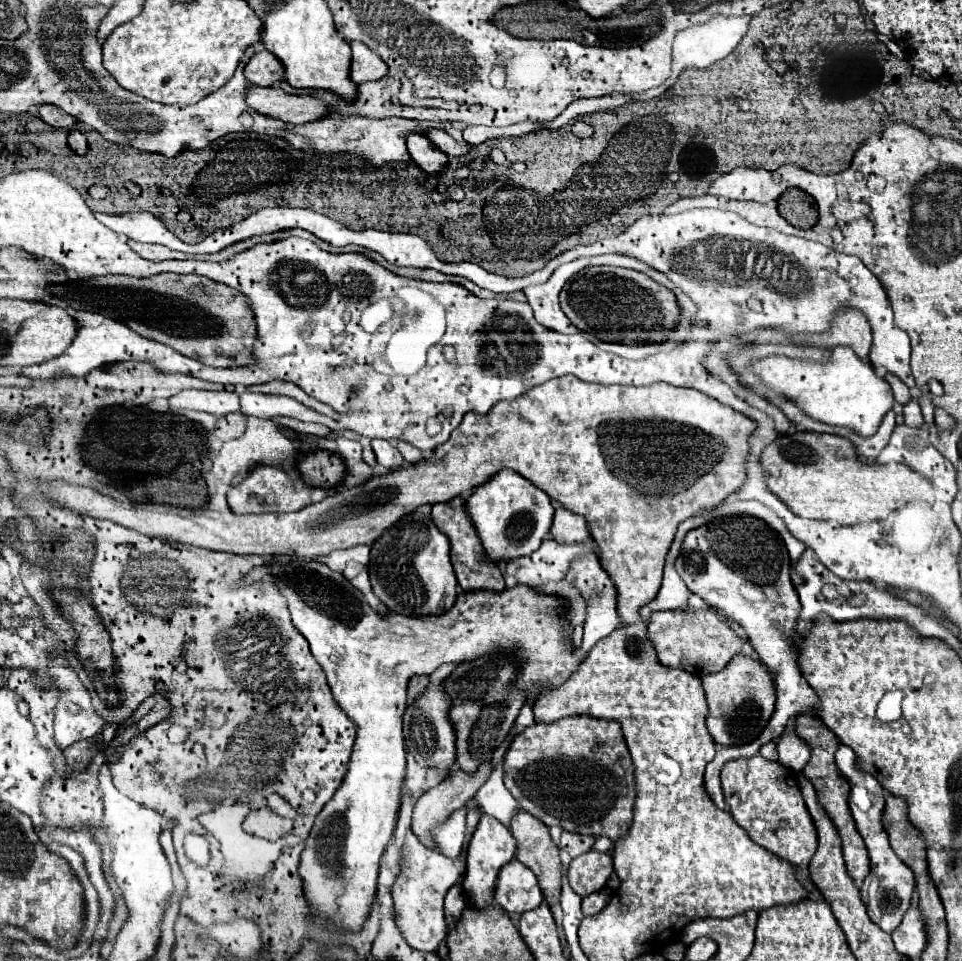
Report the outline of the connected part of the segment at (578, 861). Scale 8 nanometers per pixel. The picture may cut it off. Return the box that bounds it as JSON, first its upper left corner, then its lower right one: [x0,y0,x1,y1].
[567,852,613,896]

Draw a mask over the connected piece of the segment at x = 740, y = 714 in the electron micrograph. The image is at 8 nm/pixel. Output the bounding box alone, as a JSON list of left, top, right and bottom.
[701,654,775,746]

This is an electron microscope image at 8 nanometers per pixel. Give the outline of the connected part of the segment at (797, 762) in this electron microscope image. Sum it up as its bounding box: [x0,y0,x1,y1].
[777,732,811,772]

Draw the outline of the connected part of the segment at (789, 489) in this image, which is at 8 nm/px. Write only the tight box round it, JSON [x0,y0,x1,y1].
[759,434,931,526]

